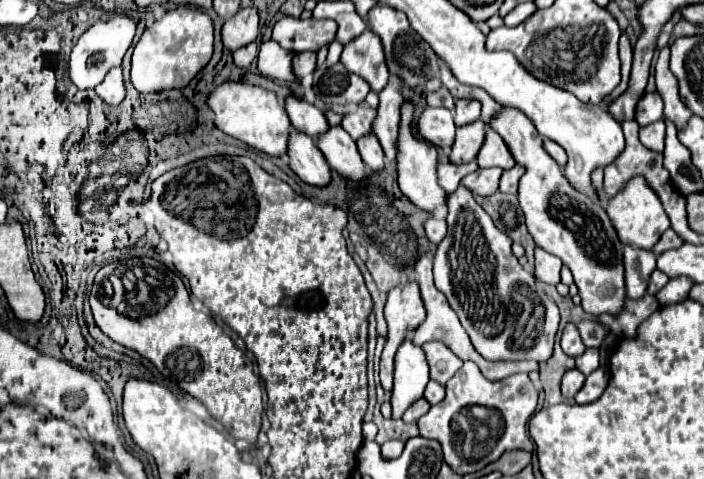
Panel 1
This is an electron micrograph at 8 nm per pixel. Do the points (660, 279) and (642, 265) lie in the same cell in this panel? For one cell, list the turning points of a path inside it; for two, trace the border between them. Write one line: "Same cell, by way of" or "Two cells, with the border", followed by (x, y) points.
Two cells, with the border (647, 293), (650, 274), (655, 269), (657, 269)

